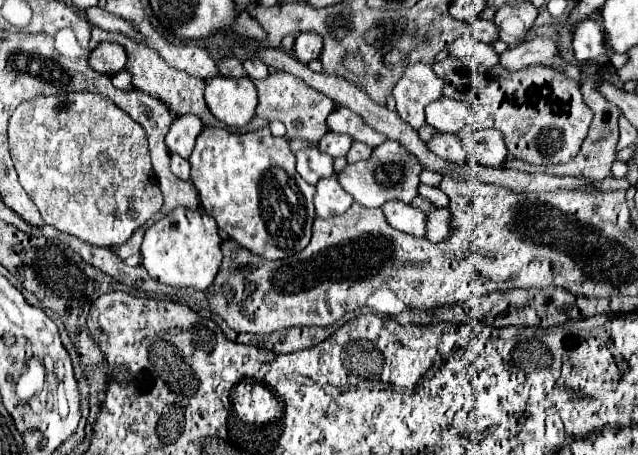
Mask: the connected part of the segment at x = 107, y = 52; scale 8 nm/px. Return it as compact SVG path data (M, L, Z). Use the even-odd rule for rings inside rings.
M101 42L95 50L91 50L89 64L93 70L111 76L115 72L125 70L127 54L125 54L123 46L115 44L115 42Z

